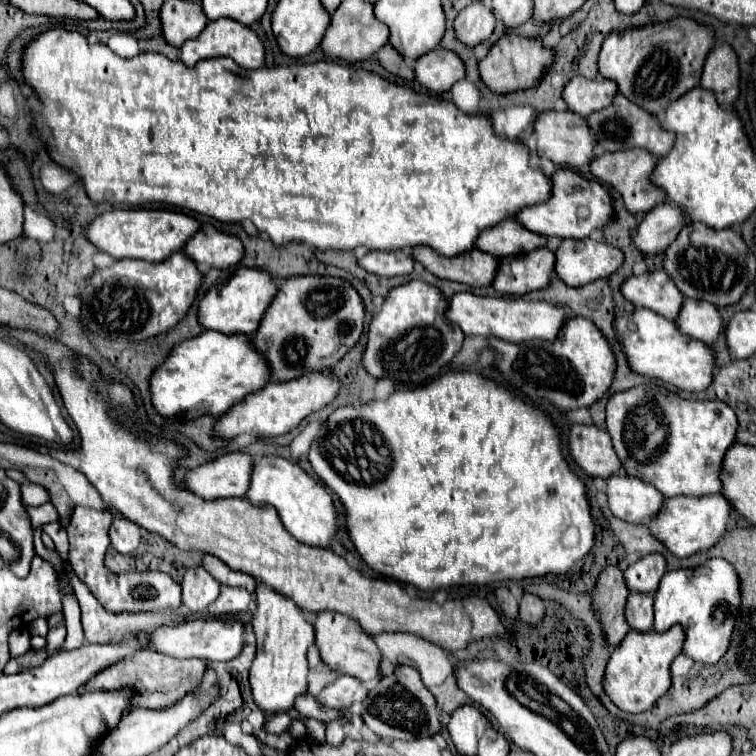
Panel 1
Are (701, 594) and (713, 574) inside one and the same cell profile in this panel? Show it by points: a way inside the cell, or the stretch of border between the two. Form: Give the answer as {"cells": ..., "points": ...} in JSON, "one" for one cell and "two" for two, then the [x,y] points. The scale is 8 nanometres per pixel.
{"cells":"one","points":[[713,586]]}

